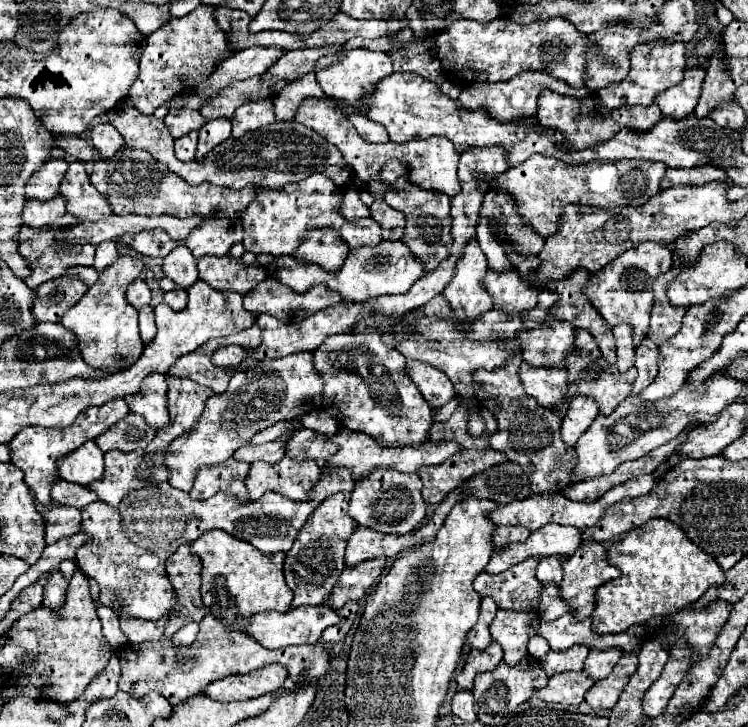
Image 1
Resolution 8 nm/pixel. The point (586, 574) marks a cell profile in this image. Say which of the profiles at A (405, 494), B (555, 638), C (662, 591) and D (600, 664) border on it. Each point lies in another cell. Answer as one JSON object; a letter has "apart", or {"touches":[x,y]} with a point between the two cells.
{"A":"apart","B":{"touches":[576,617]},"C":{"touches":[606,581]},"D":"apart"}

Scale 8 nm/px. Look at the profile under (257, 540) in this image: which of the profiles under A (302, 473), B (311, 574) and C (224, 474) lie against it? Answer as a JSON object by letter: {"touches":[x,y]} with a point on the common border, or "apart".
{"A":{"touches":[286,495]},"B":{"touches":[311,514]},"C":{"touches":[221,492]}}

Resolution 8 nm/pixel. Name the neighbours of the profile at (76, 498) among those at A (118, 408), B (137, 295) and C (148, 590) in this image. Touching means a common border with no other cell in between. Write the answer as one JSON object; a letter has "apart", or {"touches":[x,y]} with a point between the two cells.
{"A":{"touches":[50,490]},"B":"apart","C":{"touches":[89,503]}}

